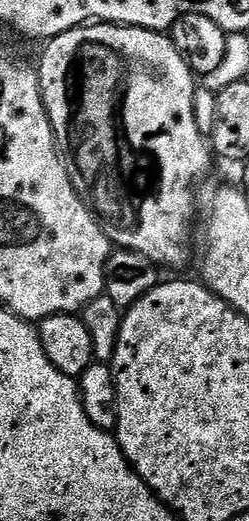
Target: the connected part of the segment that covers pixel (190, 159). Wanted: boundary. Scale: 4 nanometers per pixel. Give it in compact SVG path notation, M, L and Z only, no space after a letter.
M90 23L88 26L73 28L69 32L59 34L54 40L44 45L45 53L39 63L41 77L41 97L43 106L47 110L47 118L53 127L53 137L57 139L57 152L65 164L67 174L79 194L79 198L87 205L93 217L99 222L103 234L107 234L110 245L126 252L141 254L152 264L181 264L191 256L191 229L195 224L195 200L193 204L193 183L200 176L209 172L211 148L207 137L195 126L195 94L199 84L195 73L188 62L181 56L181 52L173 44L165 32L153 32L149 28L131 28L119 24Z

